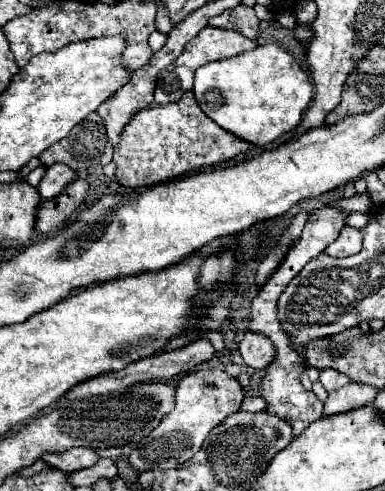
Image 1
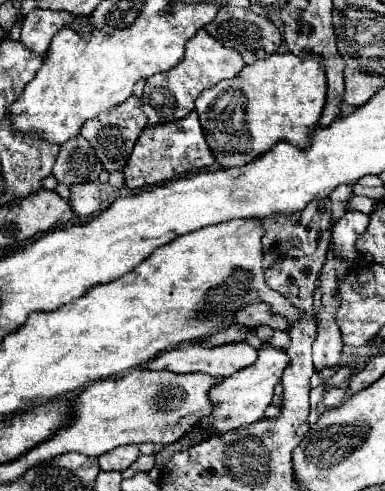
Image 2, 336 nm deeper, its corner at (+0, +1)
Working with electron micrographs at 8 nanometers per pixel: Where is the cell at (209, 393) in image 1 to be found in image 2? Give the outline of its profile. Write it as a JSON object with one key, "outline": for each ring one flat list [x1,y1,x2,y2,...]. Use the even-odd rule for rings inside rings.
{"outline":[[262,349,258,353,258,359,252,365,234,373,230,379,224,379,220,385,212,387,210,399,212,399,214,411,210,417,200,419,200,427,204,427,210,433,226,433,226,431,238,429,242,425,260,421,264,417,266,407,272,403,274,387,282,381,282,373,288,365,290,365,290,357,286,355,286,351]]}

